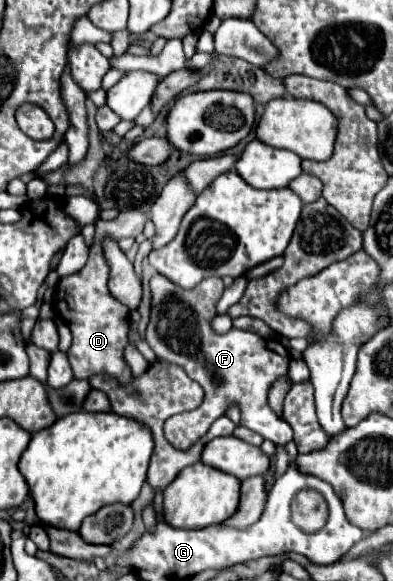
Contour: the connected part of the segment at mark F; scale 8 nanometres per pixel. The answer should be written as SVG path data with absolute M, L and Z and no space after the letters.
M161 274L151 278L153 306L145 340L157 358L183 366L187 376L199 382L205 390L205 400L199 408L175 414L165 422L165 436L173 446L185 450L197 442L219 416L225 414L231 402L235 402L241 408L241 424L245 428L261 434L277 446L283 446L293 440L293 430L269 408L267 392L279 376L287 376L291 360L289 350L279 340L265 340L253 332L237 328L231 328L227 334L215 334L209 322L217 314L215 304L221 298L223 288L221 278L205 278L195 290L183 290Z

